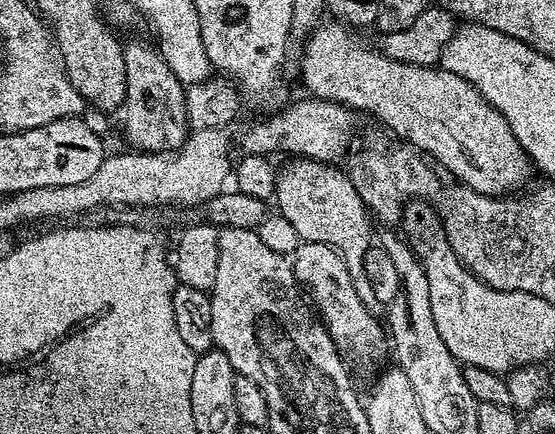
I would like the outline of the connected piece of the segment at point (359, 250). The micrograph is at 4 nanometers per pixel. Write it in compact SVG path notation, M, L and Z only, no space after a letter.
M292 157L287 167L280 169L275 176L275 197L274 205L279 205L278 213L283 215L285 220L289 220L293 224L293 229L297 232L299 239L305 242L316 242L317 244L325 244L332 246L334 250L341 256L341 260L345 260L345 268L349 268L349 276L353 280L353 288L357 288L357 296L361 296L361 300L365 303L374 303L375 286L371 283L371 278L367 275L367 249L370 248L371 242L373 246L373 234L371 238L371 222L372 215L367 209L367 205L361 200L361 196L357 192L357 188L351 182L350 173L343 174L335 164L325 162L317 162L313 158Z

